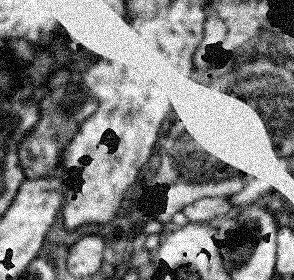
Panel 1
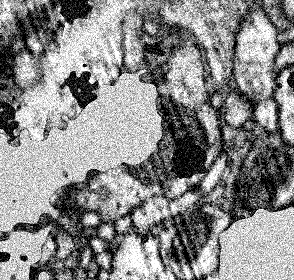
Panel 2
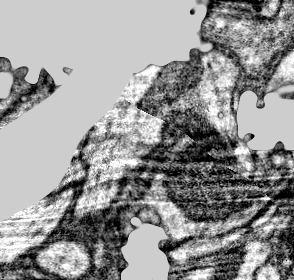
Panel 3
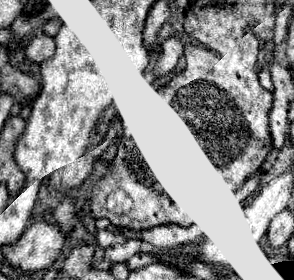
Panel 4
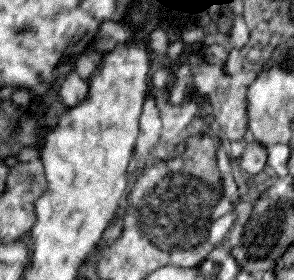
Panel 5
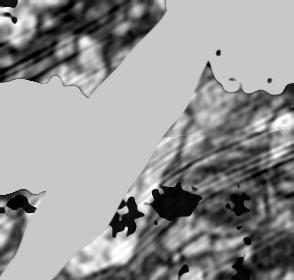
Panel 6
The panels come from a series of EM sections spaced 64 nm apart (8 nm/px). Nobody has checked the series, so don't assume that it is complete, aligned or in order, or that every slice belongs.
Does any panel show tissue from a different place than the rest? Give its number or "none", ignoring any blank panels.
none

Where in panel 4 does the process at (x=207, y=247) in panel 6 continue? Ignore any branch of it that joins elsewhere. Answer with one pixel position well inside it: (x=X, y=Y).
(x=166, y=237)

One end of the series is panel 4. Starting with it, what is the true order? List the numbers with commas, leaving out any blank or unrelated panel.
4, 3, 2, 5, 1, 6

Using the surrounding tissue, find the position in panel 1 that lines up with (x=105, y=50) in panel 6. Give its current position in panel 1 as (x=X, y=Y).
(x=195, y=2)

